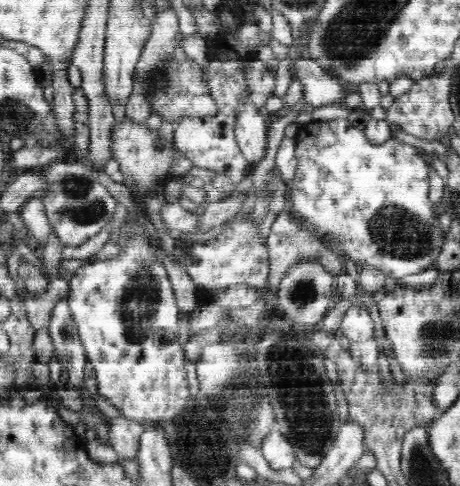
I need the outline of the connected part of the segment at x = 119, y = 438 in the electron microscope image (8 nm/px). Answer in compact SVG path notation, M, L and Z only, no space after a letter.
M124 416L108 420L109 444L116 451L119 461L137 456L143 432L143 422L133 421Z

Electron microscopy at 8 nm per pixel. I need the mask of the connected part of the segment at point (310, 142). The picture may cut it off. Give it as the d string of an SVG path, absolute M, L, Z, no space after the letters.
M337 118L328 121L315 121L309 124L299 125L295 136L295 158L297 162L295 176L291 188L288 188L288 200L292 201L292 211L296 213L298 220L311 226L317 235L324 241L325 235L336 237L336 243L340 249L354 261L355 264L361 264L378 268L388 278L401 280L404 276L418 274L424 270L430 269L430 266L436 262L438 254L444 248L444 232L442 226L436 218L434 204L428 198L428 188L430 188L430 176L428 175L428 165L425 157L414 146L402 143L394 137L380 144L371 142L365 135L365 129L354 127L348 119Z

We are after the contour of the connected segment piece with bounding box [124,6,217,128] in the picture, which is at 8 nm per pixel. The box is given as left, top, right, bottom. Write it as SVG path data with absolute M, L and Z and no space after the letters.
M172 7L157 8L157 13L151 19L152 34L148 37L146 44L141 52L138 64L135 68L133 78L133 89L130 96L127 98L127 105L124 110L127 112L127 116L132 121L144 120L145 117L150 116L153 112L153 116L159 116L161 120L169 120L172 122L172 126L175 128L177 121L181 117L212 117L217 112L217 105L213 102L213 98L209 95L209 91L206 90L206 84L201 79L201 72L197 70L196 66L193 66L194 62L188 59L185 63L178 64L174 60L174 48L176 48L176 41L174 38L180 34L178 16Z

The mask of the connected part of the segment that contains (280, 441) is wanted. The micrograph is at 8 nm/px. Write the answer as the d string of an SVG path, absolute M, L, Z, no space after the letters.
M272 428L260 447L264 458L274 470L290 468L297 463L290 441L278 428Z

